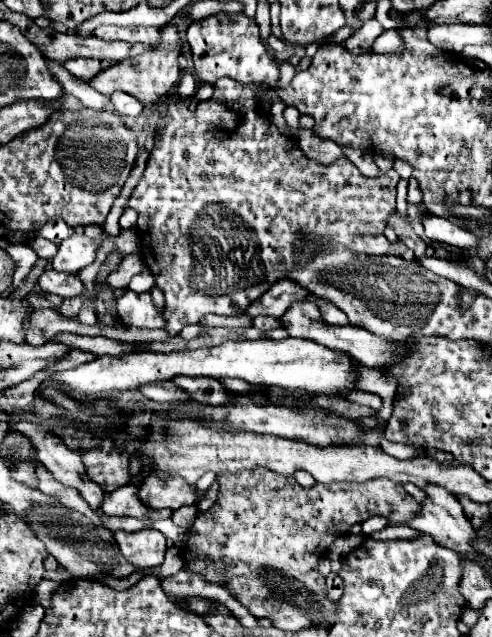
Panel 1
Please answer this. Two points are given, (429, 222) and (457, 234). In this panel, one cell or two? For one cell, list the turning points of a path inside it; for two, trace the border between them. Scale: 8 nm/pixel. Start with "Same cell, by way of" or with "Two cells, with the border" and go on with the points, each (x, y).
Same cell, by way of (447, 236)

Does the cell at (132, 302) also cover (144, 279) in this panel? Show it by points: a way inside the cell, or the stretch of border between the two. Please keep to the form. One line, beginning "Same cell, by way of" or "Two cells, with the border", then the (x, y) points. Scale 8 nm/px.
Two cells, with the border (127, 289), (131, 289), (131, 291), (133, 291), (134, 293), (139, 294), (151, 293)

